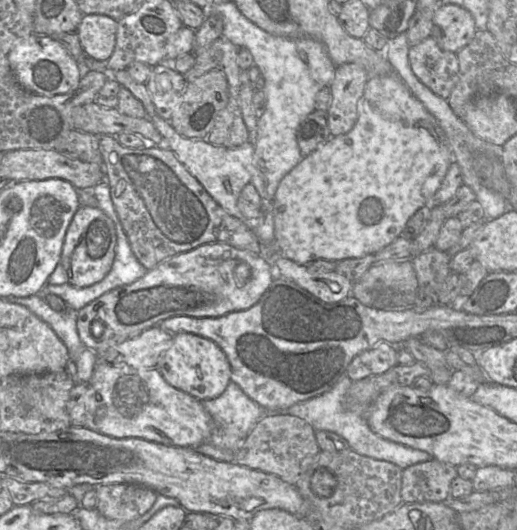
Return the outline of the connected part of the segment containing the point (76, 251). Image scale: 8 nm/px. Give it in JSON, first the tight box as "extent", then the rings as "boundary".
{"extent":[60,206,116,288],"boundary":[[[80,206],[66,231],[60,256],[68,283],[76,288],[84,288],[101,281],[111,269],[116,244],[113,221],[99,207]]]}

